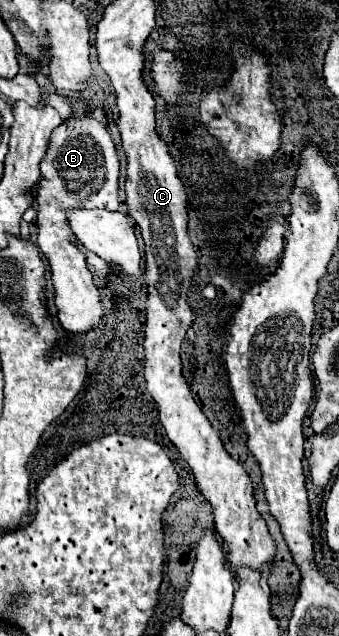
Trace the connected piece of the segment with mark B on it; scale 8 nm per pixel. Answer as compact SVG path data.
M69 98L69 102L75 106L75 118L53 130L49 152L41 162L37 188L37 244L51 264L59 324L69 334L85 334L99 326L103 318L103 304L99 288L95 286L93 274L87 266L87 256L77 248L77 236L69 226L67 210L119 210L119 156L103 122L93 114L87 114L87 104L79 98Z

